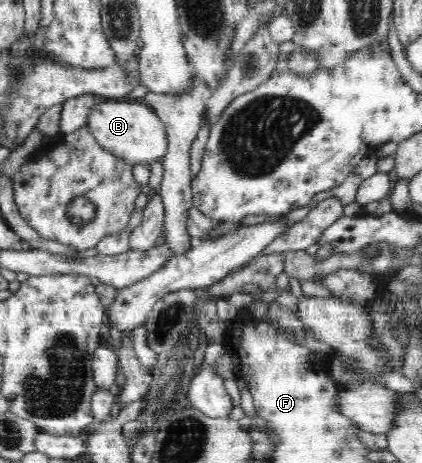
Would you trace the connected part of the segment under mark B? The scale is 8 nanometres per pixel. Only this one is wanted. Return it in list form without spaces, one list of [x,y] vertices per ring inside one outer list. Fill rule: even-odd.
[[[101,99],[90,108],[85,126],[90,129],[94,140],[98,141],[104,150],[133,165],[151,164],[161,160],[168,148],[166,127],[162,120],[150,105],[141,104],[133,99],[124,102]]]

